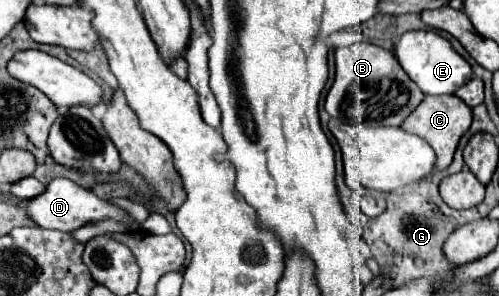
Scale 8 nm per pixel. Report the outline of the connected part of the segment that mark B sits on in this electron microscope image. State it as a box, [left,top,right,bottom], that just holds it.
[325,41,423,127]

